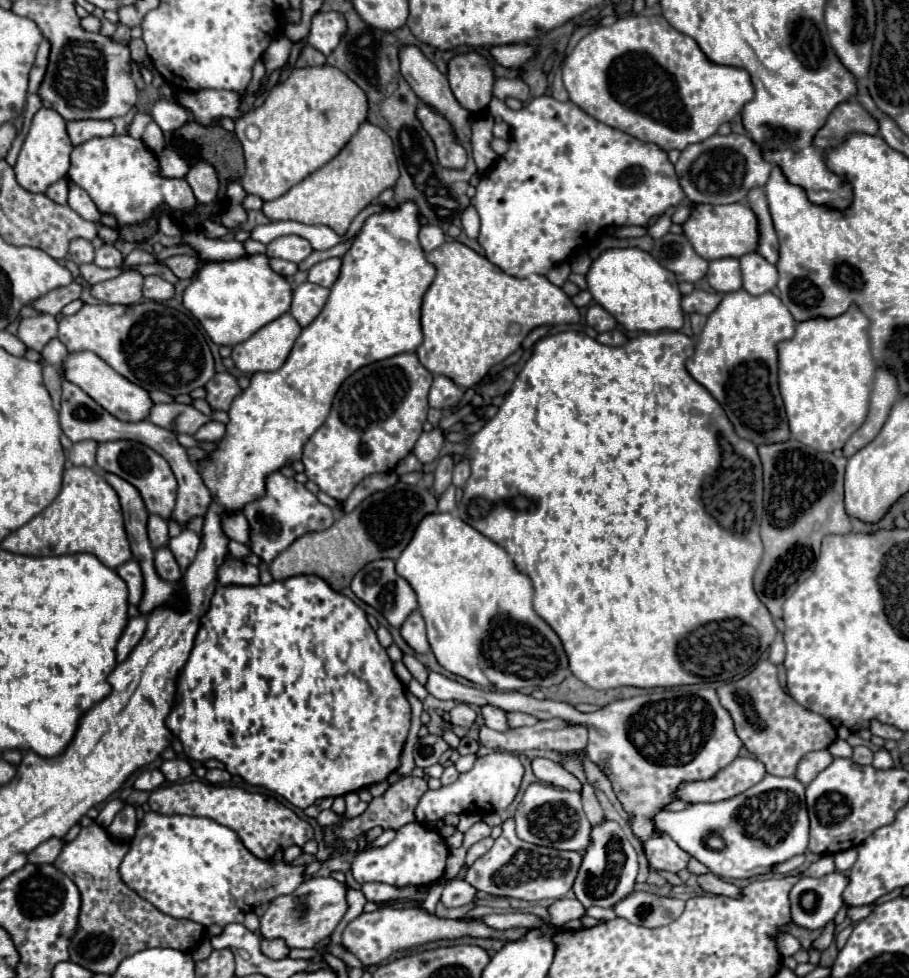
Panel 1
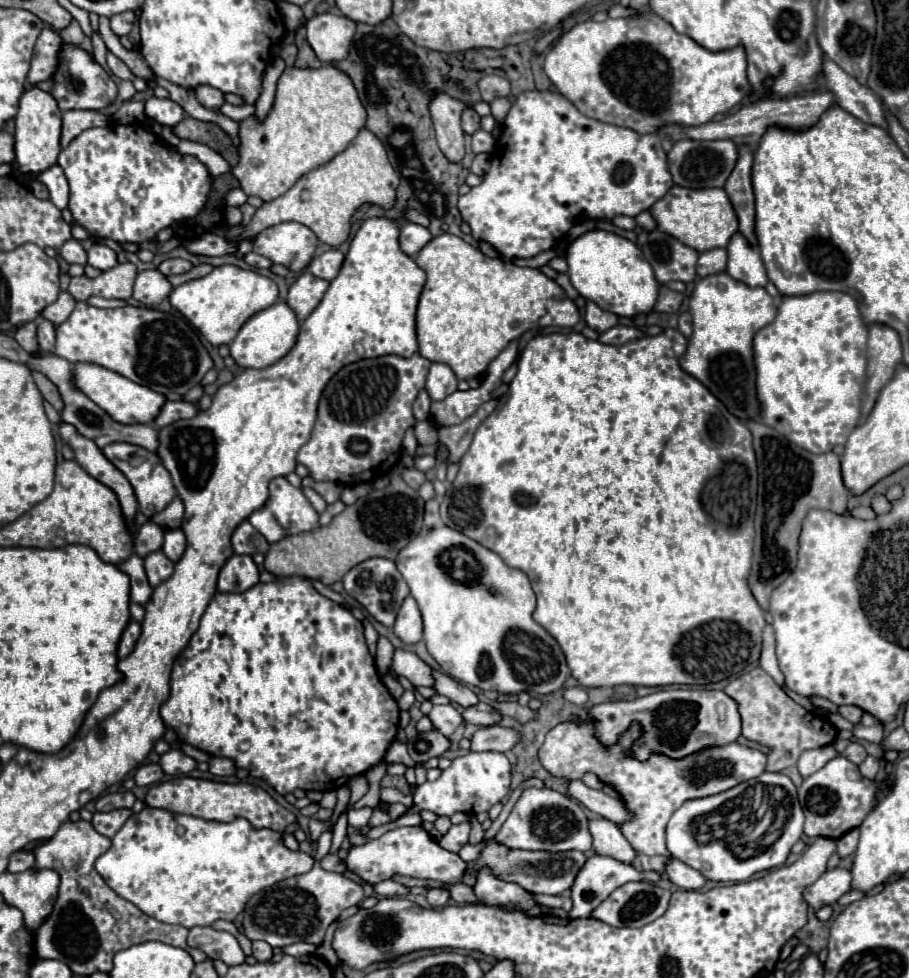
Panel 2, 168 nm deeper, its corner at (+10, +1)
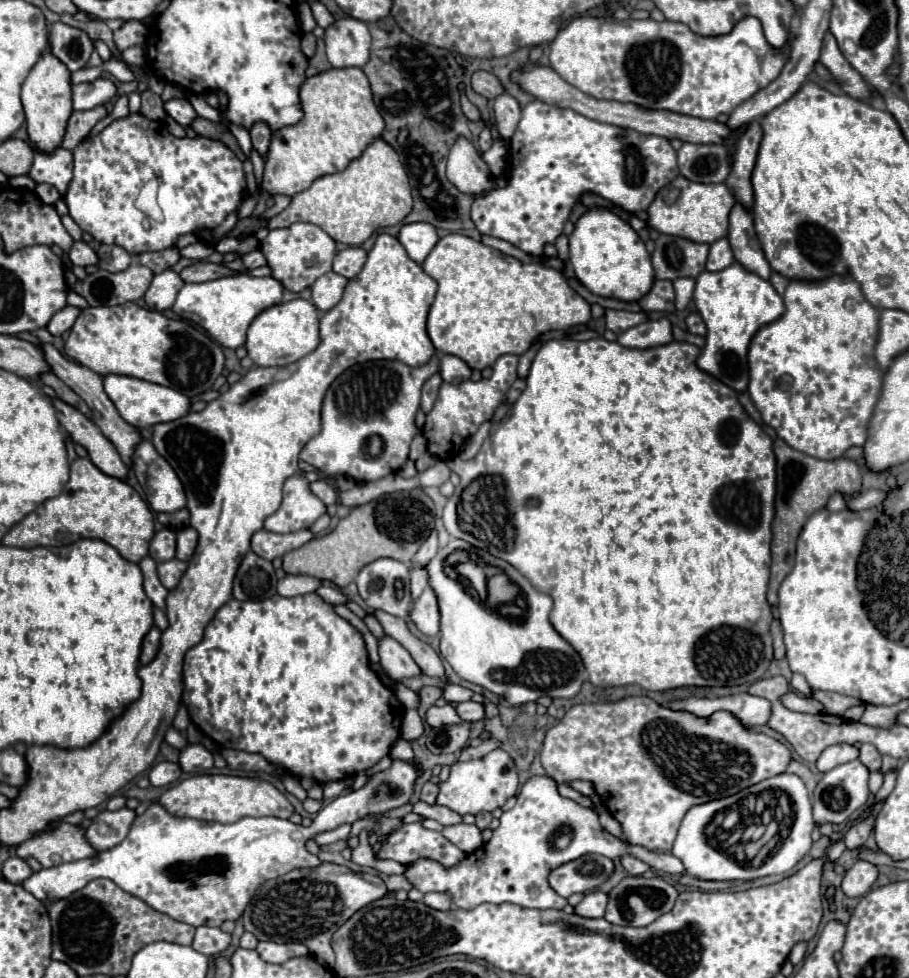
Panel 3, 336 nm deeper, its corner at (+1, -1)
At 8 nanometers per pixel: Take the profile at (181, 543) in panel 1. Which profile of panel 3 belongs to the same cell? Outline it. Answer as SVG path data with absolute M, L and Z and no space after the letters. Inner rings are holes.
M187 526L177 532L177 558L179 560L189 560L197 548L197 530Z

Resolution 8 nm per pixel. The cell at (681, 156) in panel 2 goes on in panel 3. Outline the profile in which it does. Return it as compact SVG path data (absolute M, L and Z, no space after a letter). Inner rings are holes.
M689 144L677 152L679 172L693 182L725 182L731 172L727 148L723 144Z

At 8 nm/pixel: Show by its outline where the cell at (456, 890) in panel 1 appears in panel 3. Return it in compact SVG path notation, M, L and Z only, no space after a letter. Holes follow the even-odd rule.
M429 892L429 894L425 894L425 904L429 908L435 908L435 910L449 910L451 908L451 898L447 894Z

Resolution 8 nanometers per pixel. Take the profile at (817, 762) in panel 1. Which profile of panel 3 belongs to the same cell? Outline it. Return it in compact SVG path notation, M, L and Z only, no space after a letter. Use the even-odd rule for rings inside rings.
M835 744L835 746L829 746L817 760L817 770L819 772L827 772L839 764L845 764L845 762L851 762L851 760L857 760L859 758L859 748L857 746L851 746L851 744Z

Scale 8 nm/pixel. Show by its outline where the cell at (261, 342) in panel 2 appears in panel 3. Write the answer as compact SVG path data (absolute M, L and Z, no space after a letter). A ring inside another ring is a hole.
M295 298L263 310L247 330L247 354L257 366L287 366L319 346L319 310L313 302Z

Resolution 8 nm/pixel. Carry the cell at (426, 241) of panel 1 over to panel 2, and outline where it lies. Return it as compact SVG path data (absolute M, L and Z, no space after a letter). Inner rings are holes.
M406 222L402 224L400 228L400 246L406 254L418 254L422 250L424 244L428 244L432 240L432 234L428 232L428 228L424 226L418 226L418 224L412 224L412 222Z

